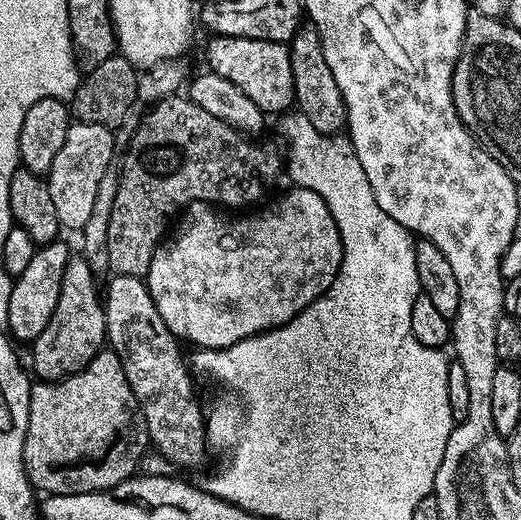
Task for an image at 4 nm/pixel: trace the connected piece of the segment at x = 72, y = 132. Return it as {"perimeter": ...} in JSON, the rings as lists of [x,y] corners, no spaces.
{"perimeter":[[[70,122],[67,138],[47,176],[51,202],[55,204],[55,213],[66,232],[81,233],[87,225],[91,209],[95,209],[95,193],[99,193],[99,181],[103,181],[103,173],[111,169],[112,163],[109,162],[113,159],[113,151],[115,135],[110,128],[94,123]]]}

